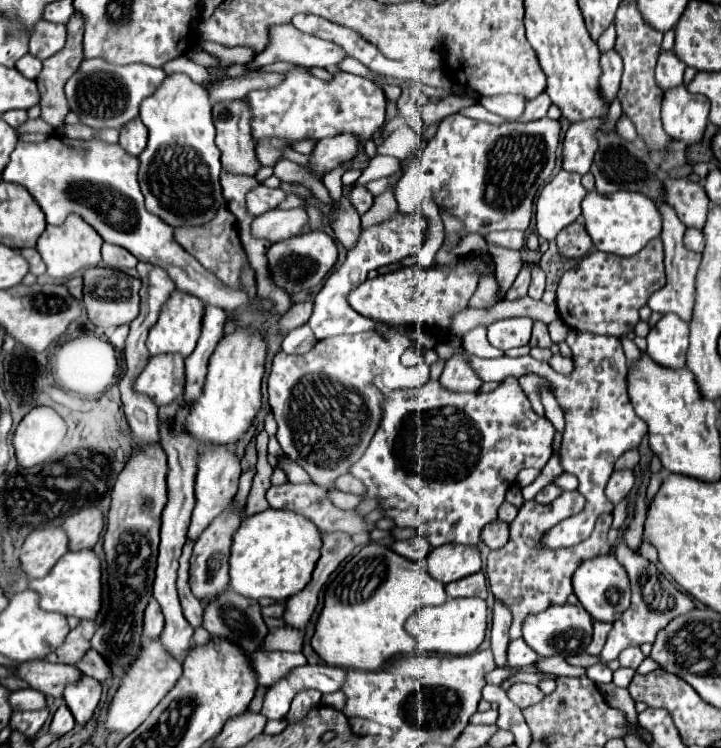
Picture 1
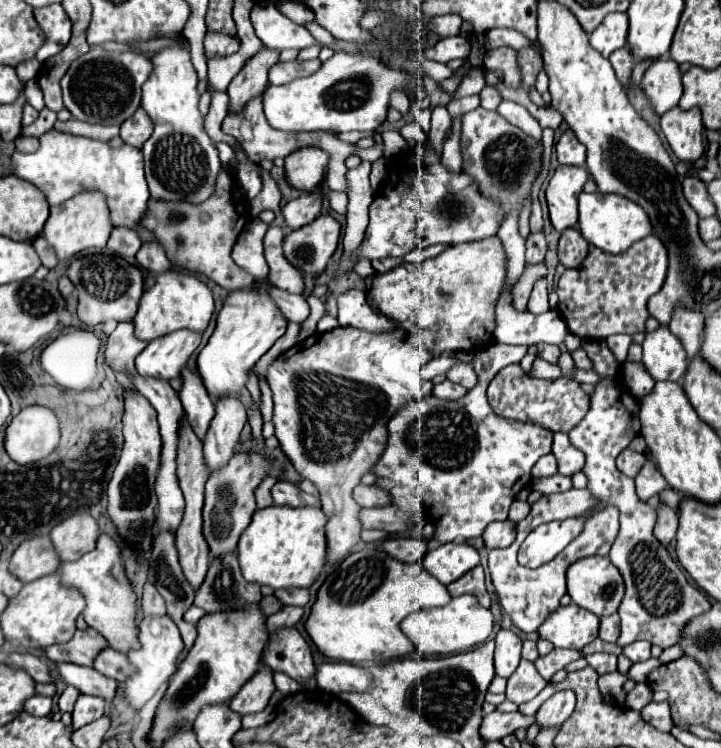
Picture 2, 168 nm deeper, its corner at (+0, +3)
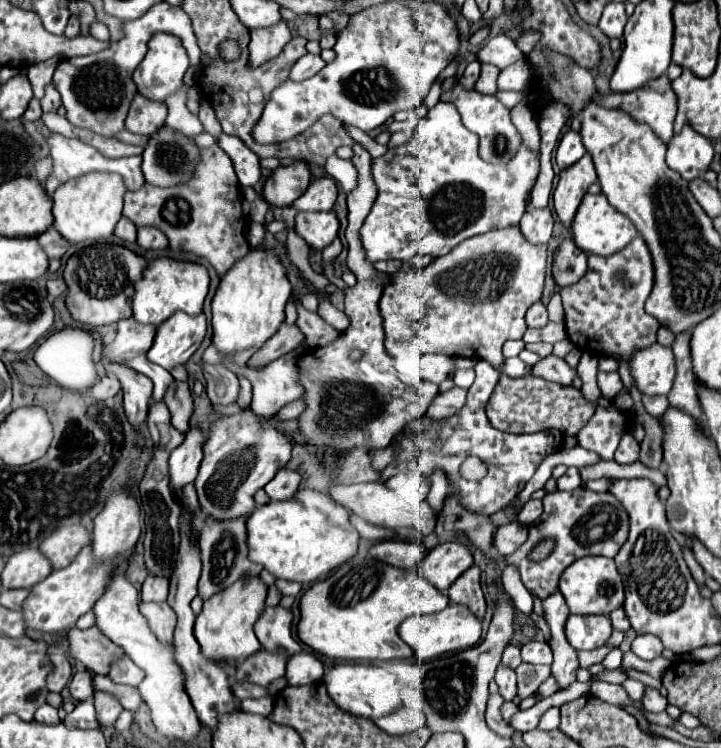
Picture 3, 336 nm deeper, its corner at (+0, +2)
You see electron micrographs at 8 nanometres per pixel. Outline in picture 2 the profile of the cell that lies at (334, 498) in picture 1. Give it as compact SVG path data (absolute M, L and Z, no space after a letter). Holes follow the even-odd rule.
M359 484L355 490L353 490L353 500L361 506L361 508L379 508L379 506L389 506L393 504L393 498L387 490L379 488L377 484L371 484L371 486L365 486L365 484Z

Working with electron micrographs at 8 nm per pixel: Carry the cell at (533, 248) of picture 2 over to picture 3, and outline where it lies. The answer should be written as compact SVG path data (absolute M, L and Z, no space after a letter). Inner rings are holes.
M529 209L521 223L519 223L521 233L525 239L533 245L543 245L551 239L551 229L553 229L553 217L549 209Z

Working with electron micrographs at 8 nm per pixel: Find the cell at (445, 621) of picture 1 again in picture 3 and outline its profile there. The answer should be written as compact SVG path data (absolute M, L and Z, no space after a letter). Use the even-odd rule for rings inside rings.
M449 603L443 611L431 613L431 615L415 615L405 619L399 625L399 637L415 651L415 655L423 661L429 661L433 657L439 657L443 653L451 651L463 651L479 643L481 639L481 619L477 619L469 607L461 607L457 603Z

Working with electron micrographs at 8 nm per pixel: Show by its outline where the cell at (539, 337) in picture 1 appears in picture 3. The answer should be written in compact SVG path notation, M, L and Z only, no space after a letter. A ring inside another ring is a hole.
M555 355L543 357L537 365L533 365L531 373L537 377L543 377L547 381L559 383L559 385L571 385L573 377L577 375L577 371L573 367L569 367L565 359L555 357Z

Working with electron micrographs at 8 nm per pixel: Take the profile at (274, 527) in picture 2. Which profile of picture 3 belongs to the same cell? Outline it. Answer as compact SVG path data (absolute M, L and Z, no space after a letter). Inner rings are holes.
M313 489L297 491L297 497L287 501L269 501L257 507L247 519L249 561L263 565L275 579L297 583L317 581L357 553L359 533L349 523L349 513L343 505Z

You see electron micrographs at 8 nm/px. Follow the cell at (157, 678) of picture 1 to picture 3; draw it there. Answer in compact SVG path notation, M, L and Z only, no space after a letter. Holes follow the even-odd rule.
M141 603L141 613L145 615L149 629L157 635L163 645L173 645L175 631L175 615L167 603Z

